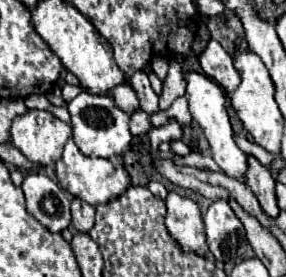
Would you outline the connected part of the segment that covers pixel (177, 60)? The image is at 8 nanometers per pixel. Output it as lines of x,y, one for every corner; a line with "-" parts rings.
175,54
169,60
169,72
163,80
163,92
159,96
159,108
167,110
175,98
185,94
185,78
183,78
183,56

